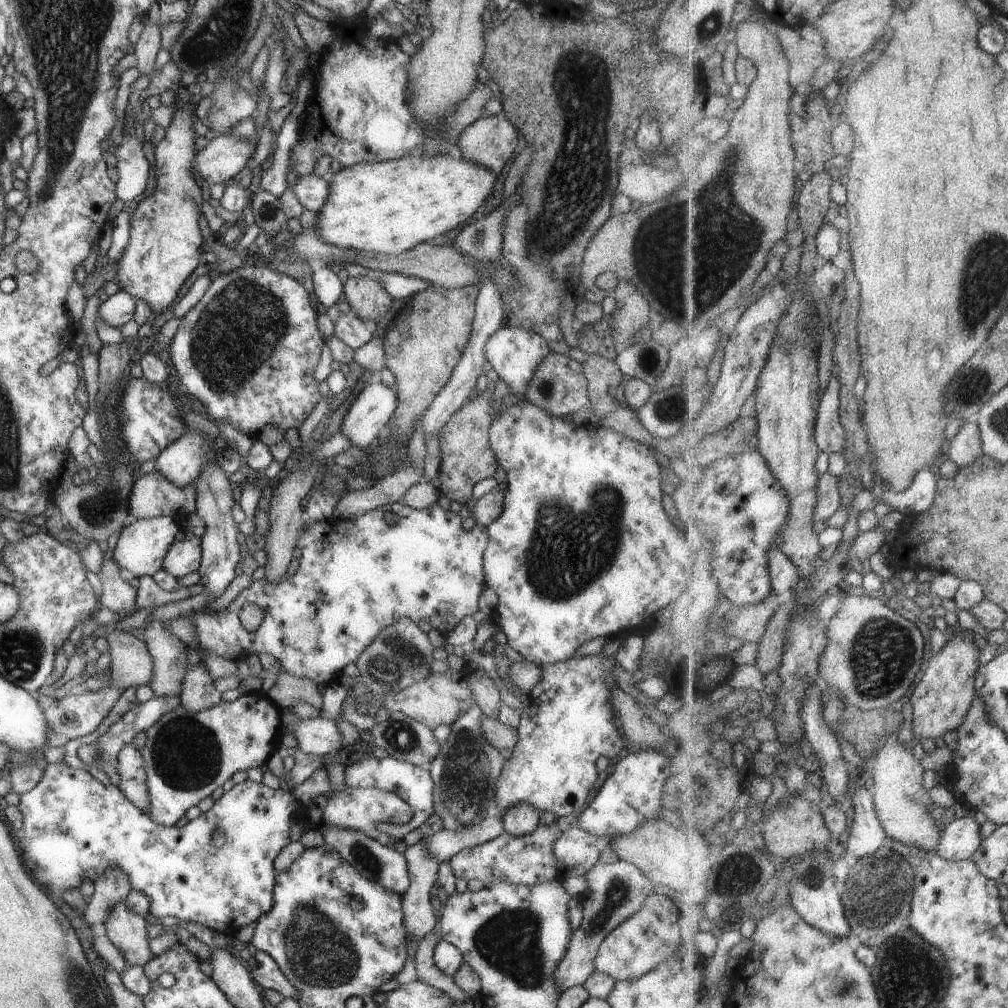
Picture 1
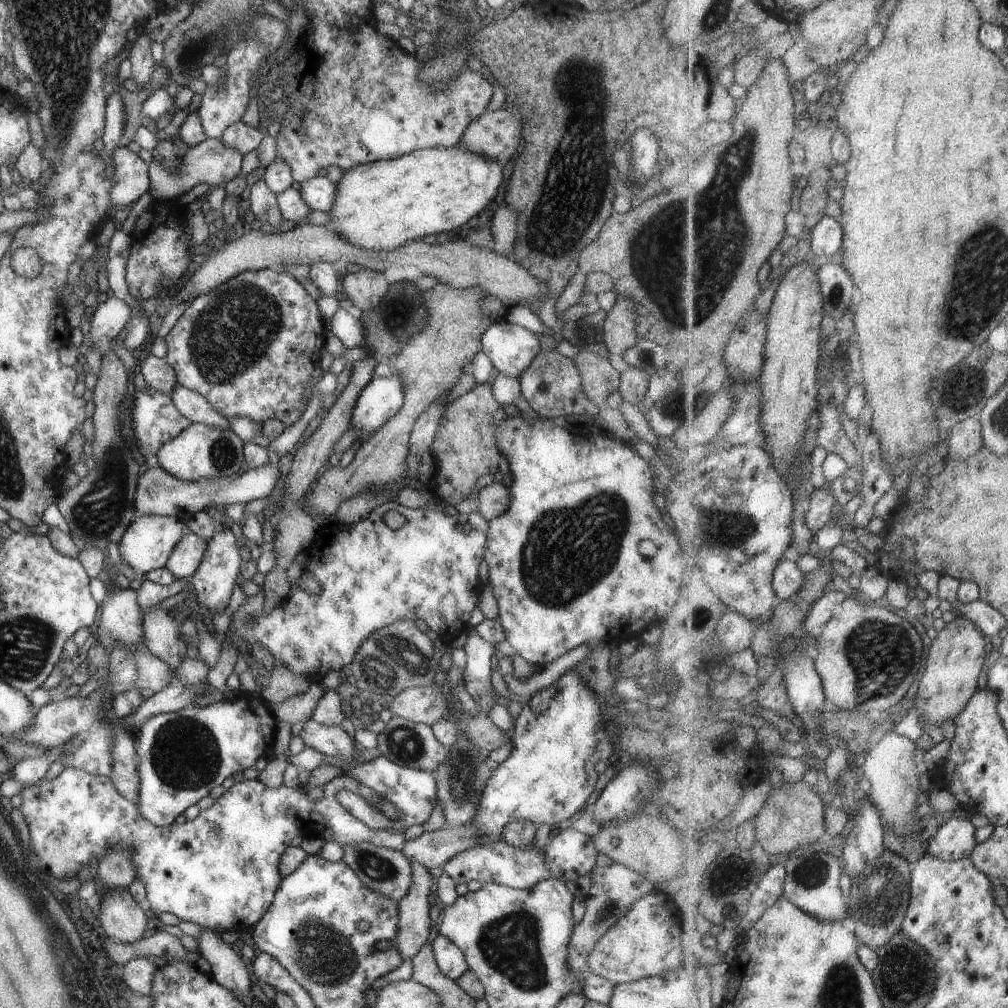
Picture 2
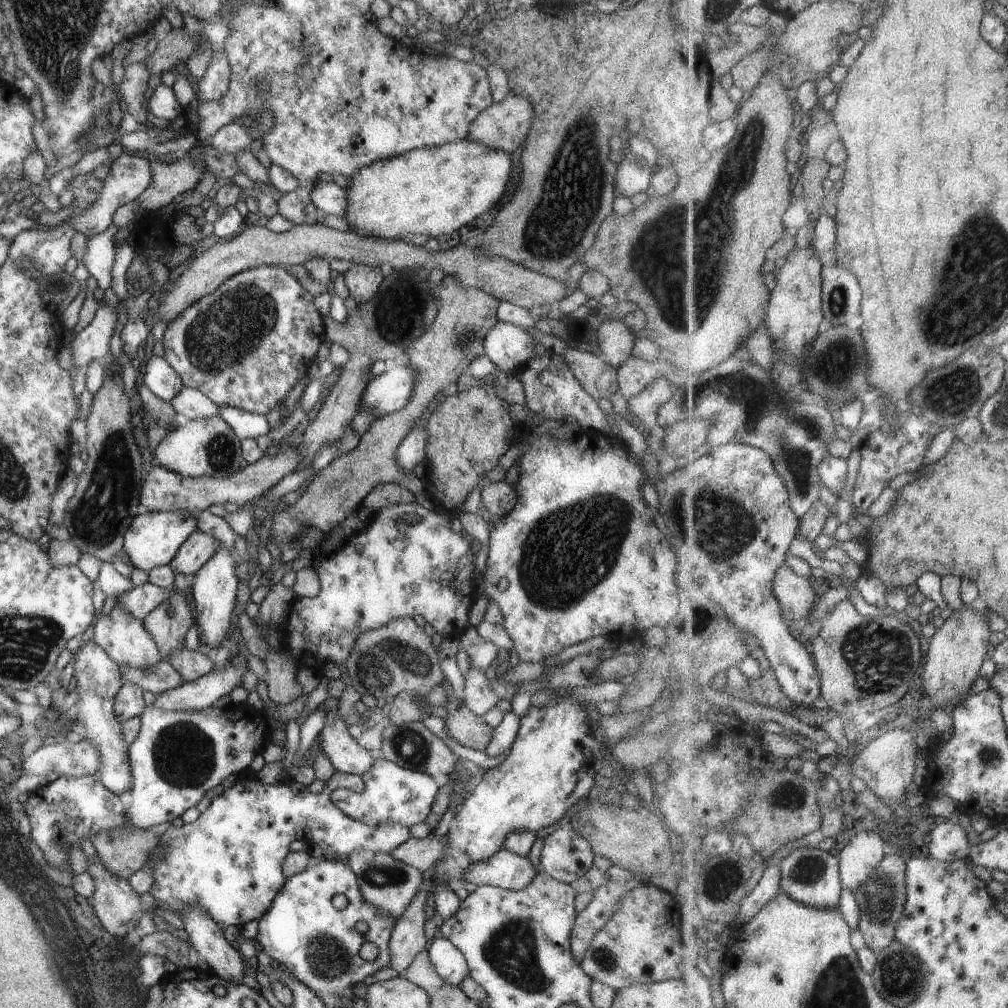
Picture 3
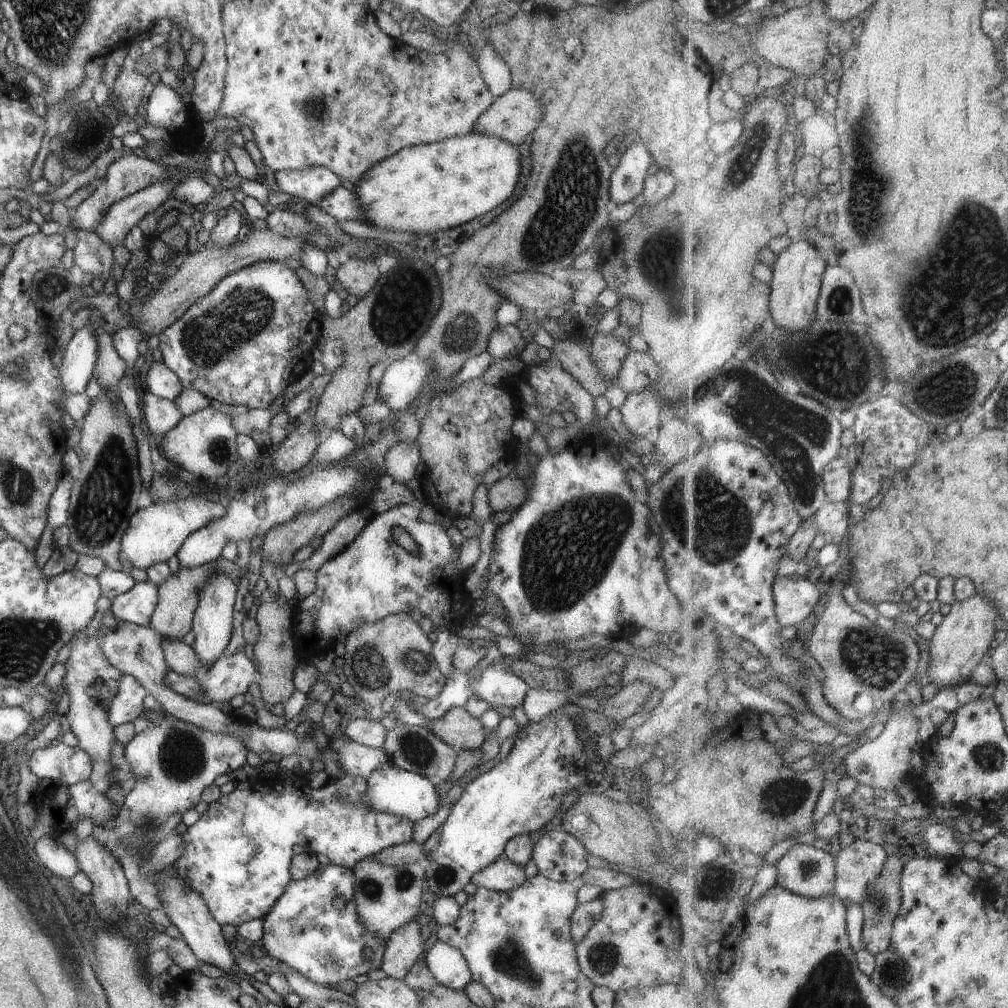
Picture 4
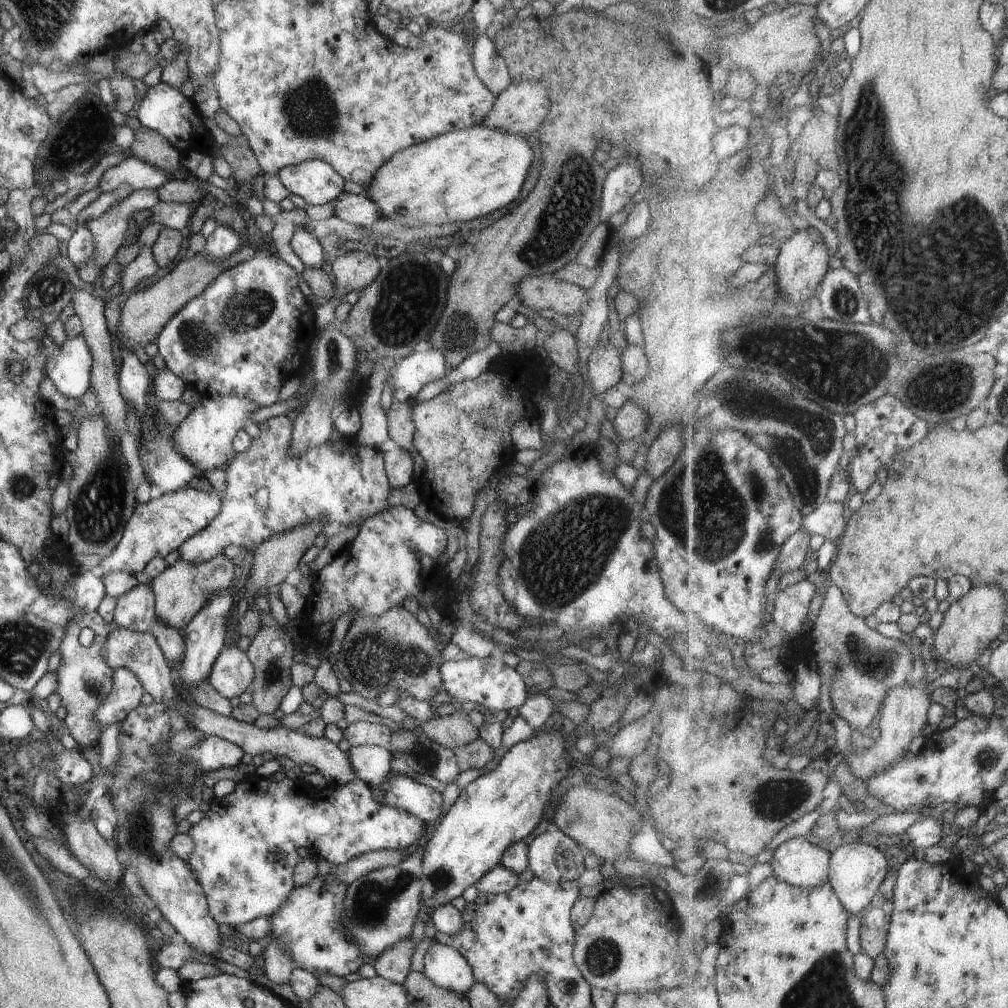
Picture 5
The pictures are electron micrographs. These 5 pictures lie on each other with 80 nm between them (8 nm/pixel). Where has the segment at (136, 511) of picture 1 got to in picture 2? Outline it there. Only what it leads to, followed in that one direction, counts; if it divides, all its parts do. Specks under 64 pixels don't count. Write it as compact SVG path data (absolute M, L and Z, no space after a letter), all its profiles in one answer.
M263 464L256 468L245 468L237 478L229 477L208 478L202 477L195 481L183 481L171 474L167 474L160 467L149 468L141 474L135 488L134 504L135 511L142 515L160 515L177 517L178 512L195 514L203 511L209 504L219 504L223 508L230 503L246 504L254 499L267 497L279 479L278 464Z

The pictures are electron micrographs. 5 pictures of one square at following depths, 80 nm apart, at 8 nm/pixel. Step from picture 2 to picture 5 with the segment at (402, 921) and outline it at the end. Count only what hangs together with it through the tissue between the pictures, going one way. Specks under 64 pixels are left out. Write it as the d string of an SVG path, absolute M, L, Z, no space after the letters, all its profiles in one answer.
M409 937L394 942L371 962L376 974L401 985L410 971L409 960L413 948Z

